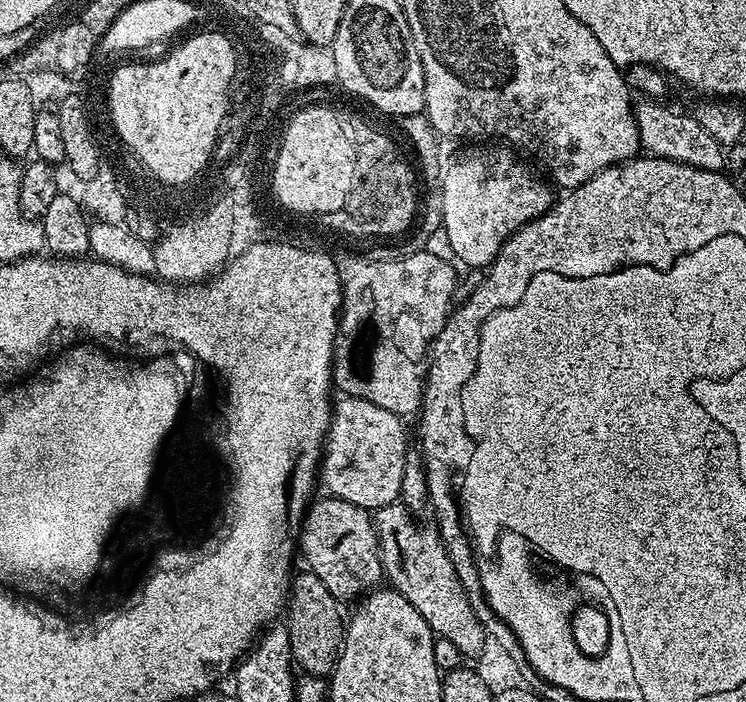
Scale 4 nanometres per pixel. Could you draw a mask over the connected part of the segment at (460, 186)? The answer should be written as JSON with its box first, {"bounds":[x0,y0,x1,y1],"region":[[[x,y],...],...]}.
{"bounds":[443,147,554,269],"region":[[[511,147],[504,148],[468,148],[461,156],[452,160],[443,169],[444,187],[444,221],[443,227],[451,241],[451,249],[457,261],[469,264],[472,268],[487,269],[492,259],[502,250],[506,243],[522,226],[536,220],[543,212],[548,211],[554,203],[554,195],[515,156],[517,153]]]}

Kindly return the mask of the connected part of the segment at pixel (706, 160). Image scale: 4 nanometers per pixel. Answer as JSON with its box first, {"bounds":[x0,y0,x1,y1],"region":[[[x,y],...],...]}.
{"bounds":[634,100,725,172],"region":[[[649,100],[639,101],[635,105],[634,111],[641,147],[649,155],[664,157],[670,161],[682,162],[683,165],[694,166],[695,169],[710,170],[711,172],[721,172],[725,169],[723,145],[720,145],[714,136],[702,126],[699,117],[674,112],[666,107],[665,103]]]}

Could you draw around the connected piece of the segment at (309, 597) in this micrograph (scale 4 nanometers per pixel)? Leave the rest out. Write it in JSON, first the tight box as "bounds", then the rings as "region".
{"bounds":[286,570,346,678],"region":[[[301,570],[301,572],[297,571],[293,575],[292,587],[286,601],[286,616],[288,612],[286,627],[290,634],[292,662],[301,673],[328,678],[331,677],[332,671],[336,669],[340,650],[344,647],[344,629],[346,627],[345,617],[343,615],[340,617],[340,608],[342,608],[341,601],[336,600],[334,594],[330,594],[330,590],[326,590],[326,586],[322,586],[322,578],[318,578],[318,574]]]}

